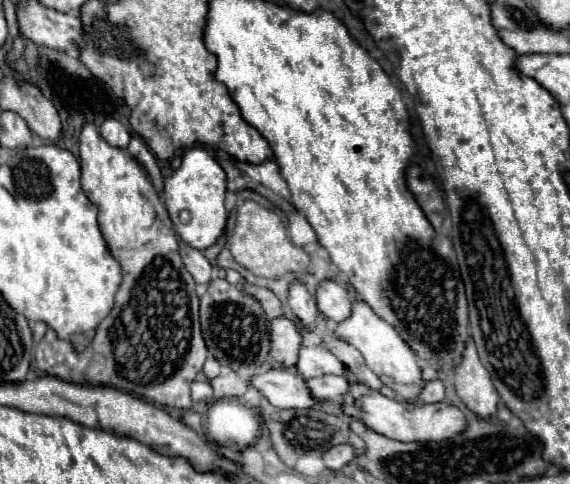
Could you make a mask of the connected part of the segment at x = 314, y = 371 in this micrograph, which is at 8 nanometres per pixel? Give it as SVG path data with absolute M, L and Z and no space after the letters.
M322 343L314 347L302 347L296 369L304 379L346 373L346 367L342 367L342 363Z

